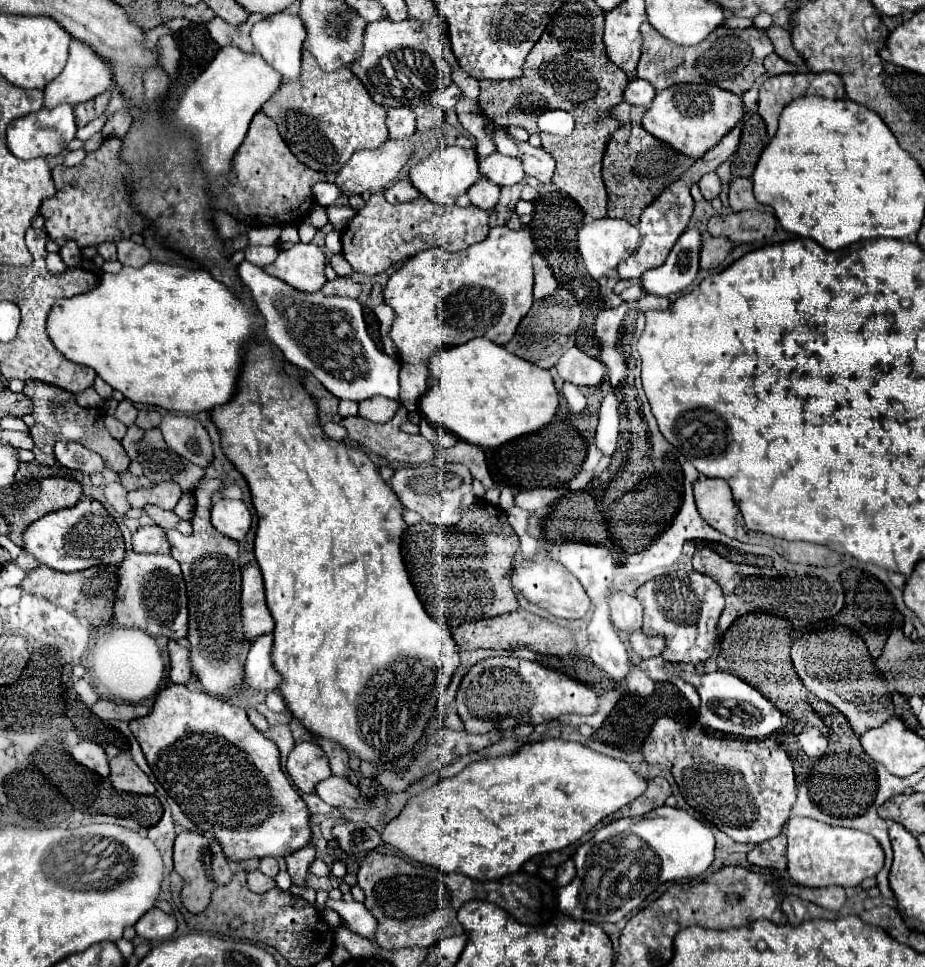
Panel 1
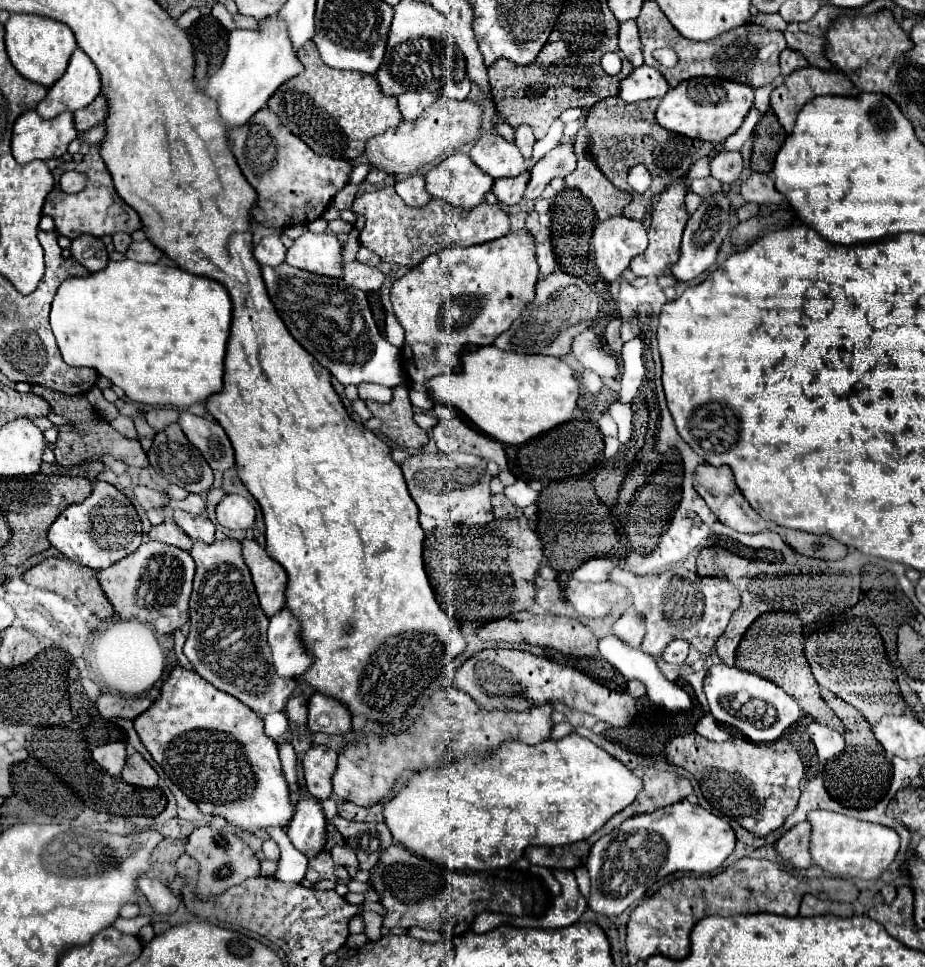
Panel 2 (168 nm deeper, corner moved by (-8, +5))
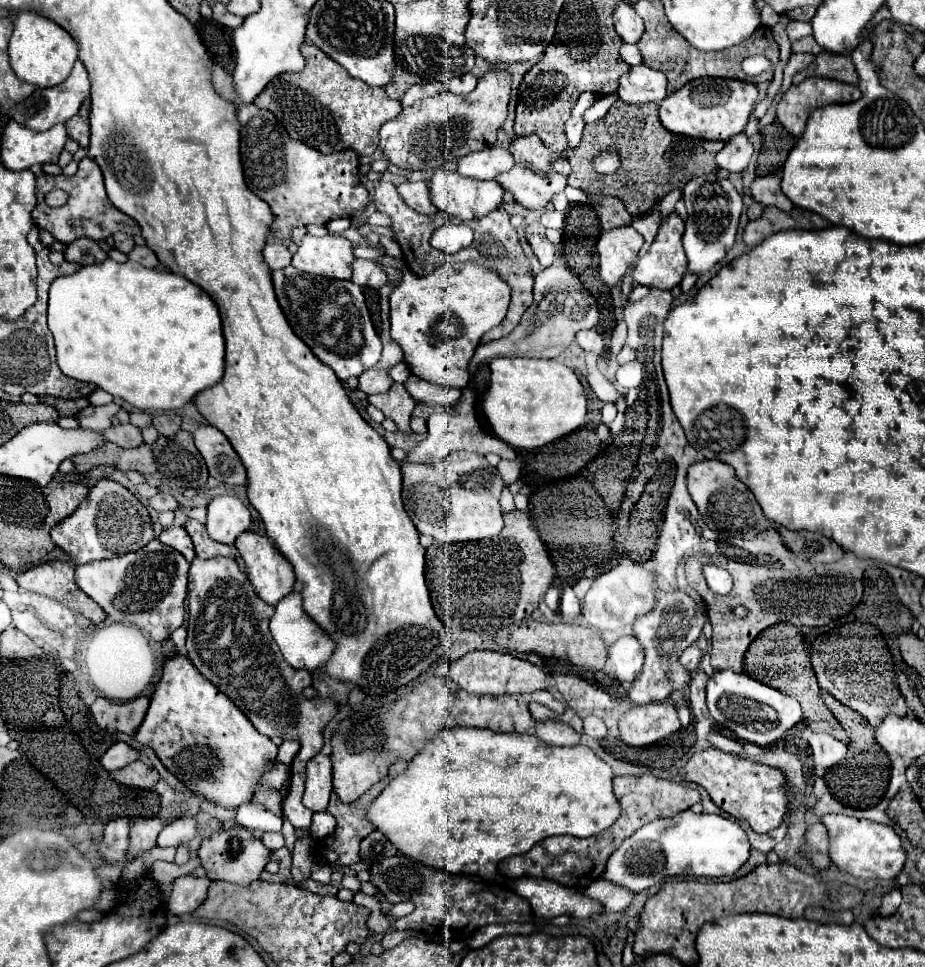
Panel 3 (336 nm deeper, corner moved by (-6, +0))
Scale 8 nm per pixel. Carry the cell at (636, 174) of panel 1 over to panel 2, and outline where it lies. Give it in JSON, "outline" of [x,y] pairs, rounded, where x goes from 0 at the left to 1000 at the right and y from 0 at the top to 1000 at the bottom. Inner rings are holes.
{"outline":[[[653,101],[636,114],[636,122],[634,122],[634,134],[636,134],[636,143],[638,143],[636,159],[638,159],[638,163],[644,165],[651,180],[666,194],[681,199],[677,182],[679,182],[679,176],[688,170],[696,170],[705,180],[703,196],[696,201],[683,201],[683,209],[679,211],[679,217],[675,221],[675,223],[685,225],[685,228],[696,225],[696,215],[705,203],[714,201],[724,188],[744,180],[746,172],[752,165],[765,161],[768,155],[772,153],[768,147],[742,143],[742,141],[735,141],[731,137],[718,134],[707,122],[709,110],[711,110],[711,103],[677,108],[668,101]]]}

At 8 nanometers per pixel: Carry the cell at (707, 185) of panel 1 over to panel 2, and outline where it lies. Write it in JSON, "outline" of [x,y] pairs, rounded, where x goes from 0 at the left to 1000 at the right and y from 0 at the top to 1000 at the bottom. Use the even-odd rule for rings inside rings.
{"outline":[[[796,155],[796,157],[778,157],[770,170],[768,170],[768,176],[770,176],[770,182],[776,184],[783,192],[796,188],[802,180],[802,172],[804,172],[804,165],[802,165],[802,159]]]}

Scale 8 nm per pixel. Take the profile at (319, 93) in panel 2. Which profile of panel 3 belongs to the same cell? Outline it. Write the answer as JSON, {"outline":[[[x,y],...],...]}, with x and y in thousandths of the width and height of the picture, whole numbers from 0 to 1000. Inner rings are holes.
{"outline":[[[329,42],[324,53],[331,61],[329,73],[307,75],[294,82],[294,86],[277,100],[275,109],[294,115],[316,144],[326,146],[346,158],[381,154],[391,162],[402,160],[406,156],[411,131],[435,115],[432,104],[417,100],[413,90],[400,90],[394,84],[381,82],[335,42]]]}

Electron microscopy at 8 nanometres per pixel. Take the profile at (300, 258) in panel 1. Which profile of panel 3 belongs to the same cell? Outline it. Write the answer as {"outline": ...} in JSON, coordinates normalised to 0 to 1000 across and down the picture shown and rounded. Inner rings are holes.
{"outline":[[[329,243],[316,266],[316,274],[322,280],[357,289],[378,289],[381,270],[381,251],[370,243]]]}

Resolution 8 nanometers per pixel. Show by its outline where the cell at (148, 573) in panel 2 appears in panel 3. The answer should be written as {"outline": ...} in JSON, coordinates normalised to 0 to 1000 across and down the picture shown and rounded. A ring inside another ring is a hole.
{"outline":[[[164,557],[158,566],[134,576],[82,586],[82,605],[102,619],[121,642],[143,644],[160,653],[166,663],[177,663],[199,644],[205,582],[186,566]]]}

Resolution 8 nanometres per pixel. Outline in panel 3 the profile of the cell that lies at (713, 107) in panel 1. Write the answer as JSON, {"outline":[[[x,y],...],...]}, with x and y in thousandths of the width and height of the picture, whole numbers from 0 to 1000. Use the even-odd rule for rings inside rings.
{"outline":[[[759,80],[742,86],[714,107],[714,125],[724,138],[785,148],[794,140],[804,135],[817,102],[819,92],[813,86],[804,86],[798,82]]]}

